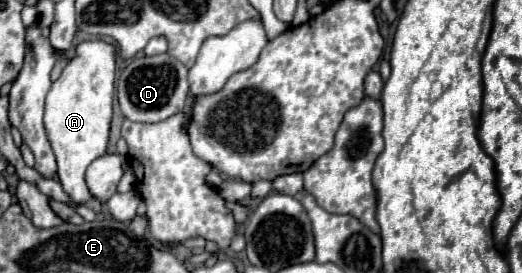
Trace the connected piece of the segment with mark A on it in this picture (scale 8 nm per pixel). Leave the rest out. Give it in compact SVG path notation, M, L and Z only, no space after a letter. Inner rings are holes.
M105 40L81 42L75 48L75 56L63 68L57 82L53 82L47 104L45 104L45 128L57 156L57 176L63 190L75 202L89 202L93 194L85 182L87 166L105 154L109 142L109 122L113 114L115 96L115 70L117 70L117 48Z

